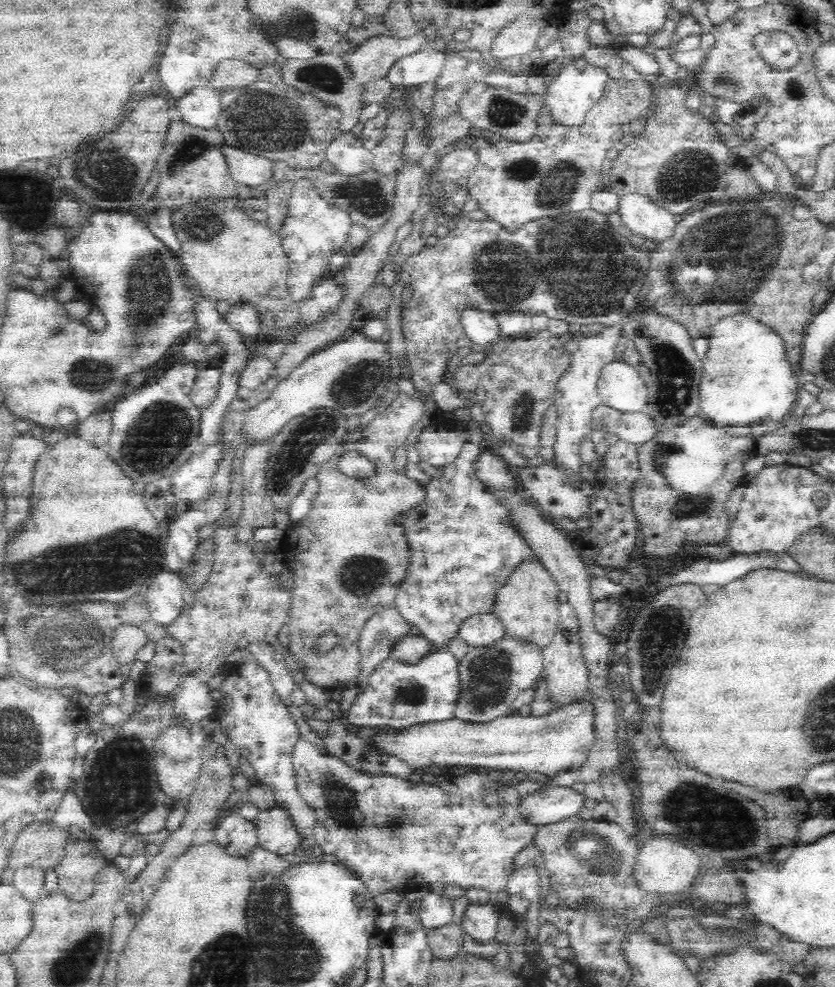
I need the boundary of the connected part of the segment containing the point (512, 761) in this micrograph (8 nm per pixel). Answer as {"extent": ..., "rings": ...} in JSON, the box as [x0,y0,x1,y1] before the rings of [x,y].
{"extent":[366,699,595,778],"rings":[[[582,699],[572,704],[554,709],[542,716],[521,716],[513,713],[498,717],[487,723],[465,723],[454,718],[439,723],[416,724],[414,727],[396,731],[394,728],[380,727],[372,737],[366,739],[371,750],[379,750],[382,754],[396,755],[406,761],[413,769],[432,766],[467,766],[477,769],[489,769],[510,772],[538,772],[554,778],[564,772],[578,770],[585,766],[595,741],[593,706],[589,700]]]}

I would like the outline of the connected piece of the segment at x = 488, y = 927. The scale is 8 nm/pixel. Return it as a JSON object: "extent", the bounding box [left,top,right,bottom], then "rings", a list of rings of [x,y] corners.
{"extent":[461,900,500,942],"rings":[[[490,900],[486,904],[469,901],[461,921],[463,932],[476,942],[494,940],[500,913]]]}

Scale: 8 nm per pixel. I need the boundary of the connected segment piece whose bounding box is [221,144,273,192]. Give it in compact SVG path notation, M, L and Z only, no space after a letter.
M226 144L221 146L221 153L236 183L249 186L257 192L272 178L273 162L263 156L250 154Z

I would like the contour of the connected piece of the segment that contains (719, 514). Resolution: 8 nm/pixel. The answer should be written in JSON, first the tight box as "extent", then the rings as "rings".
{"extent":[631,416,754,559],"rings":[[[698,416],[640,445],[640,475],[633,485],[631,505],[643,533],[639,541],[644,556],[664,559],[691,545],[725,544],[731,521],[724,504],[728,494],[741,486],[742,468],[754,452],[750,436],[736,438],[730,428],[716,428]]]}

